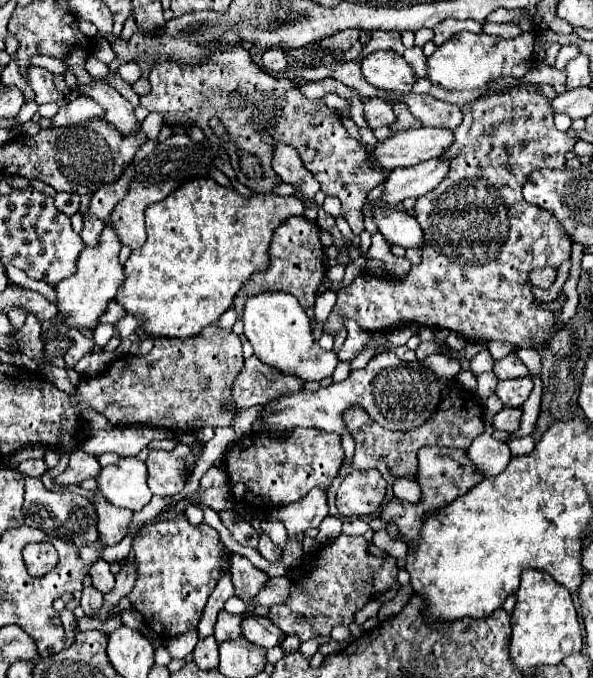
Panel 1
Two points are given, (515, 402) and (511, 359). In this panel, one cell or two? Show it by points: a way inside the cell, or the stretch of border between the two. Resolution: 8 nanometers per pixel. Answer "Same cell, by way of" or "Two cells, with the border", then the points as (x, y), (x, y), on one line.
Two cells, with the border (499, 380), (518, 379), (529, 376)

